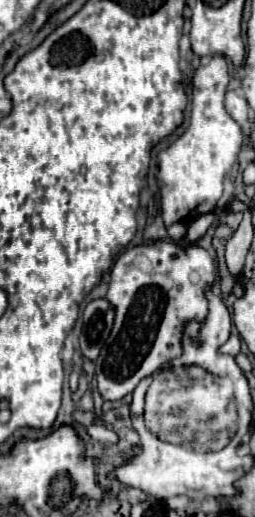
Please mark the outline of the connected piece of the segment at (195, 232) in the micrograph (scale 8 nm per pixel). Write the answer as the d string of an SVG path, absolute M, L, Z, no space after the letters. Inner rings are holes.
M206 213L206 215L200 215L198 219L194 219L188 227L188 233L186 233L186 239L188 241L198 241L200 237L204 237L204 233L210 229L214 221L214 215L212 213Z

